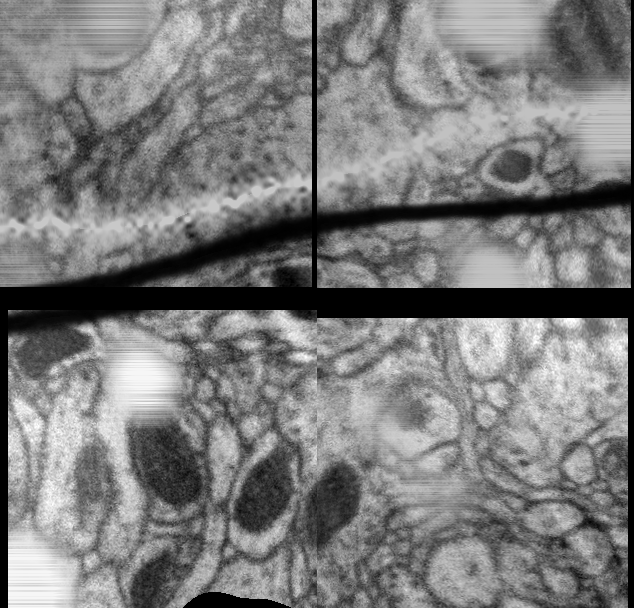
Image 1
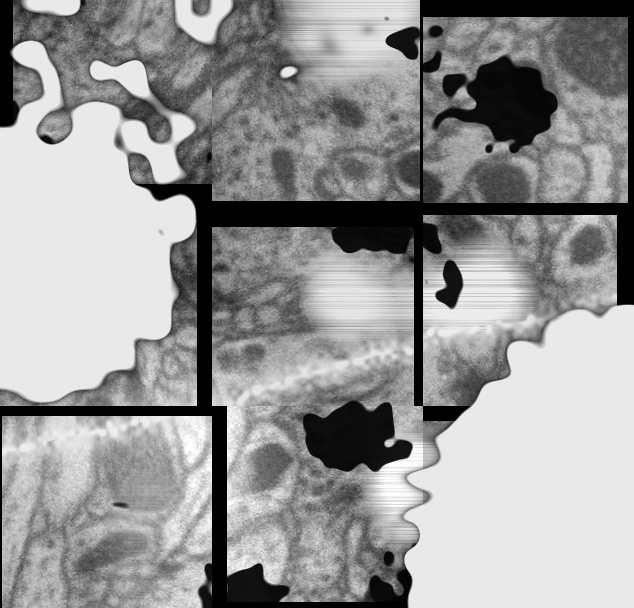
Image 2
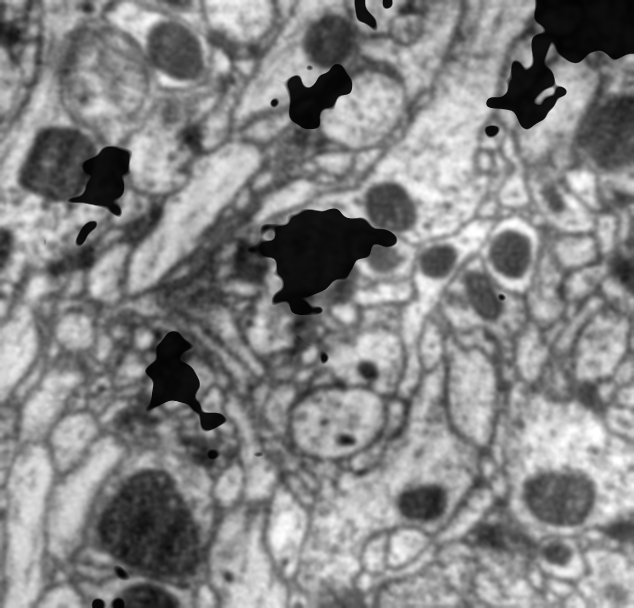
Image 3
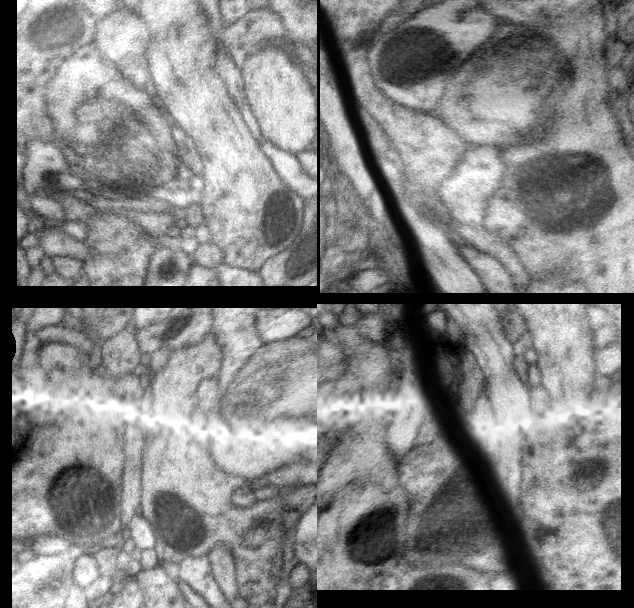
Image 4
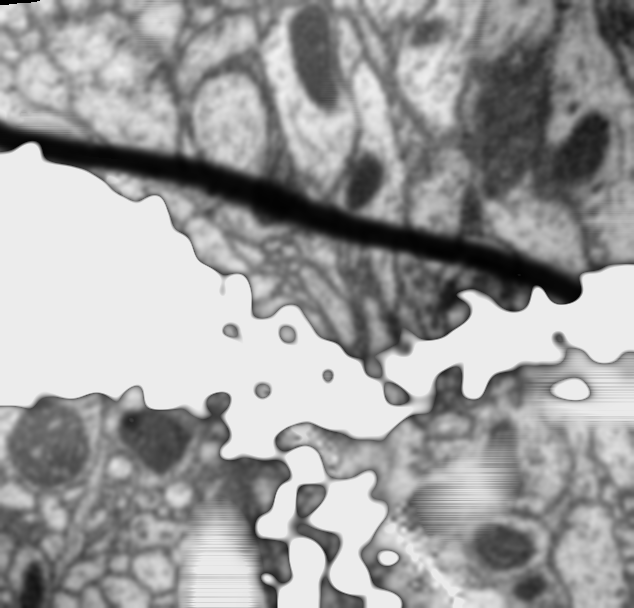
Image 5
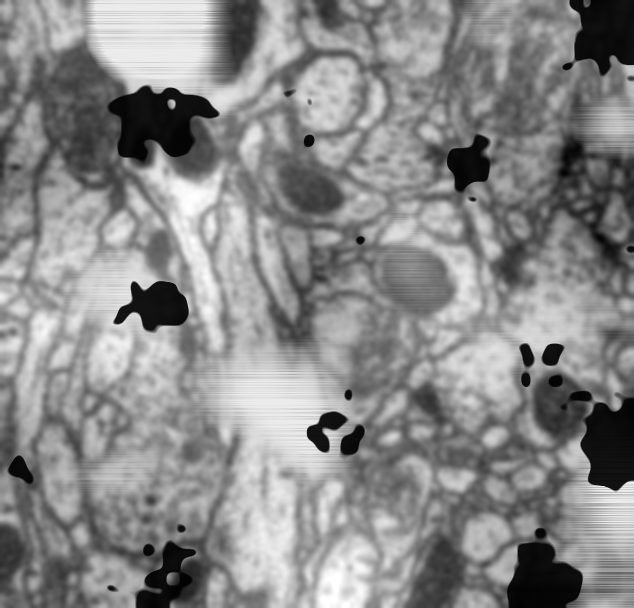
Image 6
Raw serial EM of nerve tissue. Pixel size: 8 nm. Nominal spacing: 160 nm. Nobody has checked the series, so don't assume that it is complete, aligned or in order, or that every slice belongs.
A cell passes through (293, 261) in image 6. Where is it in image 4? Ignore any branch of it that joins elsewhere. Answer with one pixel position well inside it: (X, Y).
(368, 357)

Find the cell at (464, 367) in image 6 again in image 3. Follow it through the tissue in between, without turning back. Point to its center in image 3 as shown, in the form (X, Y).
(423, 472)

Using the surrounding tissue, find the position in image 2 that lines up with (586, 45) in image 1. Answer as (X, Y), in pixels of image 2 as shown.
(605, 45)

